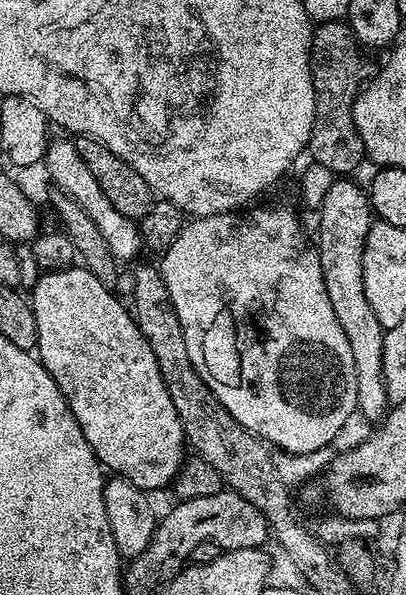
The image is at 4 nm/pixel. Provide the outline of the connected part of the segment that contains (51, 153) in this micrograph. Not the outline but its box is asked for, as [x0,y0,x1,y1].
[44,140,144,263]

